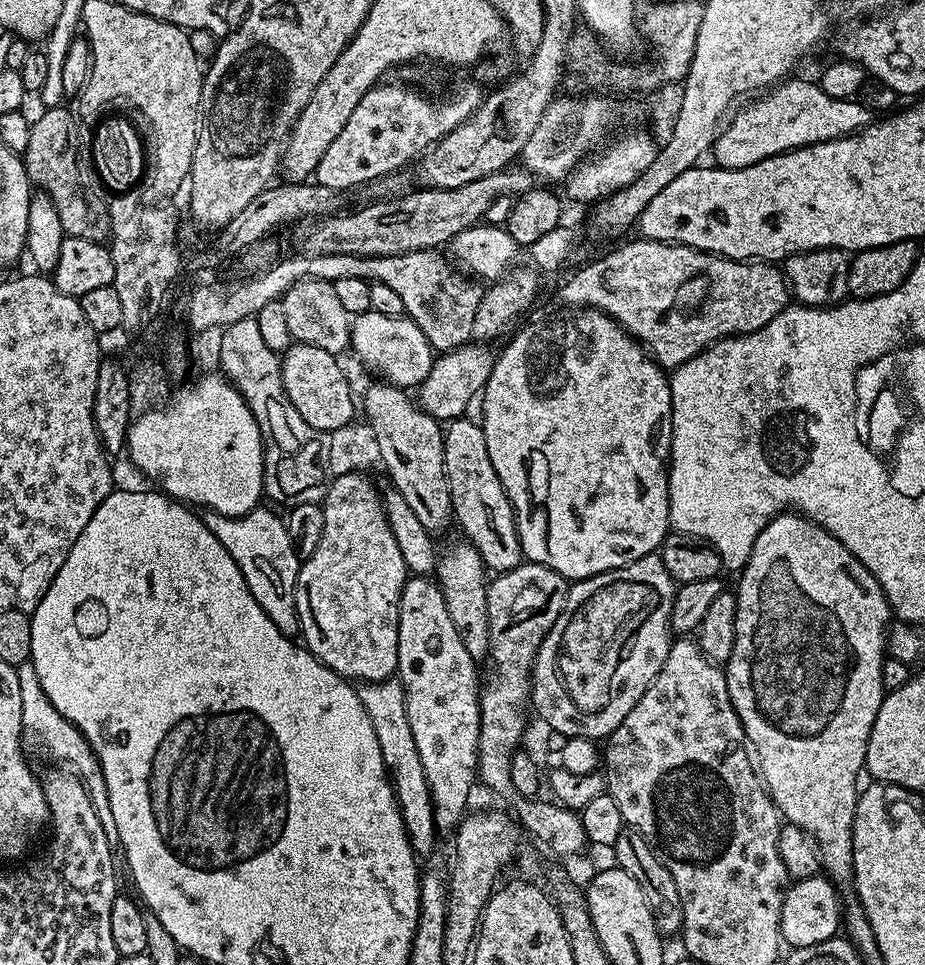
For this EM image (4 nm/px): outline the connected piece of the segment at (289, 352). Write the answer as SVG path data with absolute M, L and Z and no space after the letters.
M293 343L282 353L280 370L282 372L282 386L286 390L286 398L294 402L294 410L302 414L302 418L319 432L329 434L351 424L352 388L340 369L340 364L333 353L318 350L318 346Z

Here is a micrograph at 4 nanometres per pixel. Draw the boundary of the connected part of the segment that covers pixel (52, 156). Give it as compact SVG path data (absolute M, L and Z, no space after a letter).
M64 106L50 108L41 111L41 116L32 120L30 146L26 146L22 153L24 169L28 179L39 191L47 194L58 210L65 236L104 242L109 239L111 230L107 212L109 197L100 182L100 175L96 173L96 166L85 141L84 144L80 141L77 117L72 117L66 109Z

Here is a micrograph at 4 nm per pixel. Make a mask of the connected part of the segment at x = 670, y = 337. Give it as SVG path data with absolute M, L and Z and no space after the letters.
M635 238L629 244L605 254L601 260L580 268L560 288L560 300L569 309L596 308L644 345L645 352L665 370L675 370L704 348L728 336L743 336L766 327L783 308L789 307L790 293L784 273L772 262L730 260L713 256L684 244Z

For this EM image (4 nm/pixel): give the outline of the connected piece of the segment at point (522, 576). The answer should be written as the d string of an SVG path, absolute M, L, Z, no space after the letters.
M522 562L517 568L501 572L487 585L489 608L489 646L490 661L496 667L496 677L483 685L480 694L480 763L478 780L490 791L502 799L513 799L516 796L511 781L511 759L521 747L526 727L524 711L529 711L532 695L532 667L536 661L538 650L546 638L546 634L554 626L554 622L562 614L564 603L568 597L569 581L562 574L550 570L544 564Z

